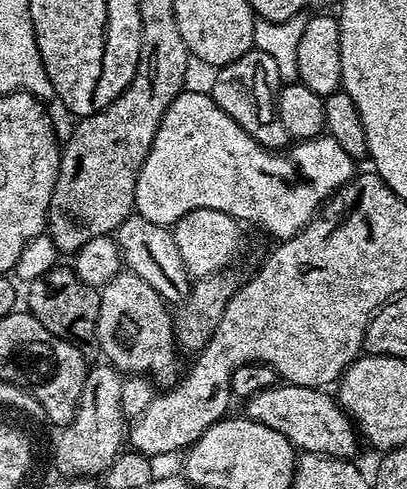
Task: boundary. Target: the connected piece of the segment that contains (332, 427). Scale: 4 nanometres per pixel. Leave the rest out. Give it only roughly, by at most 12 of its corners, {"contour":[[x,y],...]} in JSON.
{"contour":[[278,383],[245,417],[294,450],[352,458],[353,419],[336,396]]}

